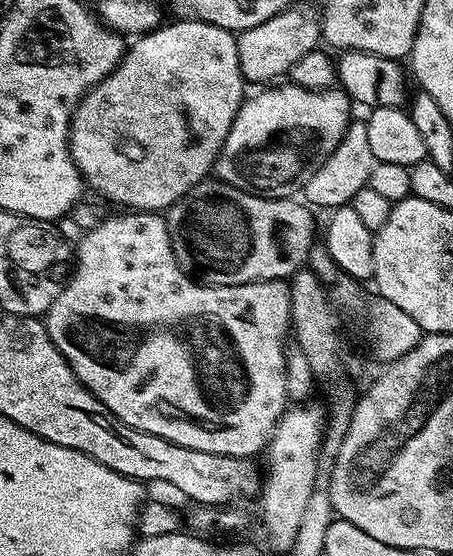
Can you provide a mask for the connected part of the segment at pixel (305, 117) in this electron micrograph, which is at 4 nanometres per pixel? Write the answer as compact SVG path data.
M281 84L258 89L261 91L254 98L252 95L242 102L227 134L227 140L213 164L212 173L216 181L226 182L249 194L262 194L264 198L291 198L304 191L307 180L315 176L327 156L331 156L331 152L335 152L335 148L343 140L351 121L351 99L340 88L308 90L292 84L277 85Z

